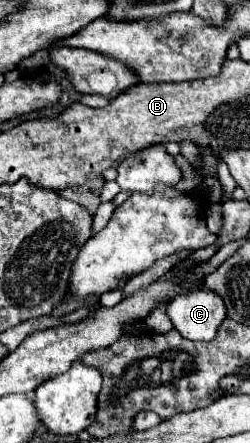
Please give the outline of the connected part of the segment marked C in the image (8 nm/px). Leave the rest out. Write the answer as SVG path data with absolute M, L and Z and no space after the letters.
M201 287L193 293L175 297L167 305L173 327L191 341L209 341L225 319L225 305L217 293Z

